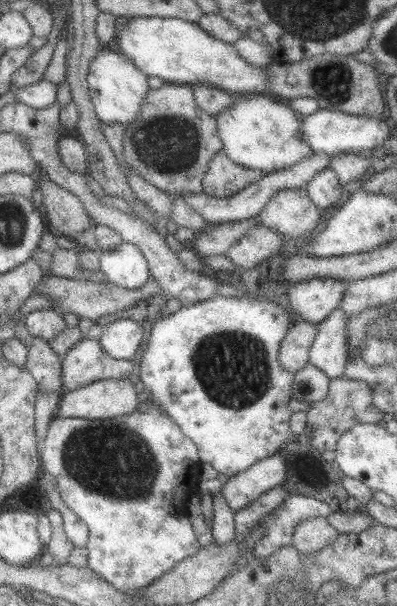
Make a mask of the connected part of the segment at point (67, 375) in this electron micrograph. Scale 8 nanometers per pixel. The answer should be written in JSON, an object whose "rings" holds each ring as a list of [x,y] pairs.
{"rings":[[[90,337],[67,350],[61,357],[61,385],[64,391],[73,391],[94,381],[124,379],[133,371],[131,360],[113,359]]]}

